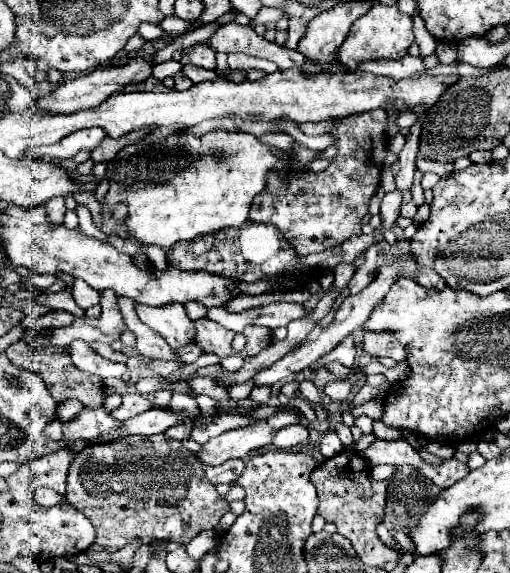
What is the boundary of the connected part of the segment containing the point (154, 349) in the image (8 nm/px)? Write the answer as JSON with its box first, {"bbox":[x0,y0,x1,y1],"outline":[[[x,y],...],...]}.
{"bbox":[116,297,178,361],"outline":[[[116,297],[116,305],[124,317],[126,327],[136,335],[136,349],[138,353],[150,357],[150,359],[162,359],[162,361],[178,361],[178,357],[174,355],[174,351],[170,349],[170,345],[166,345],[166,341],[152,329],[148,329],[148,325],[144,325],[134,311],[134,301],[128,297]]]}

